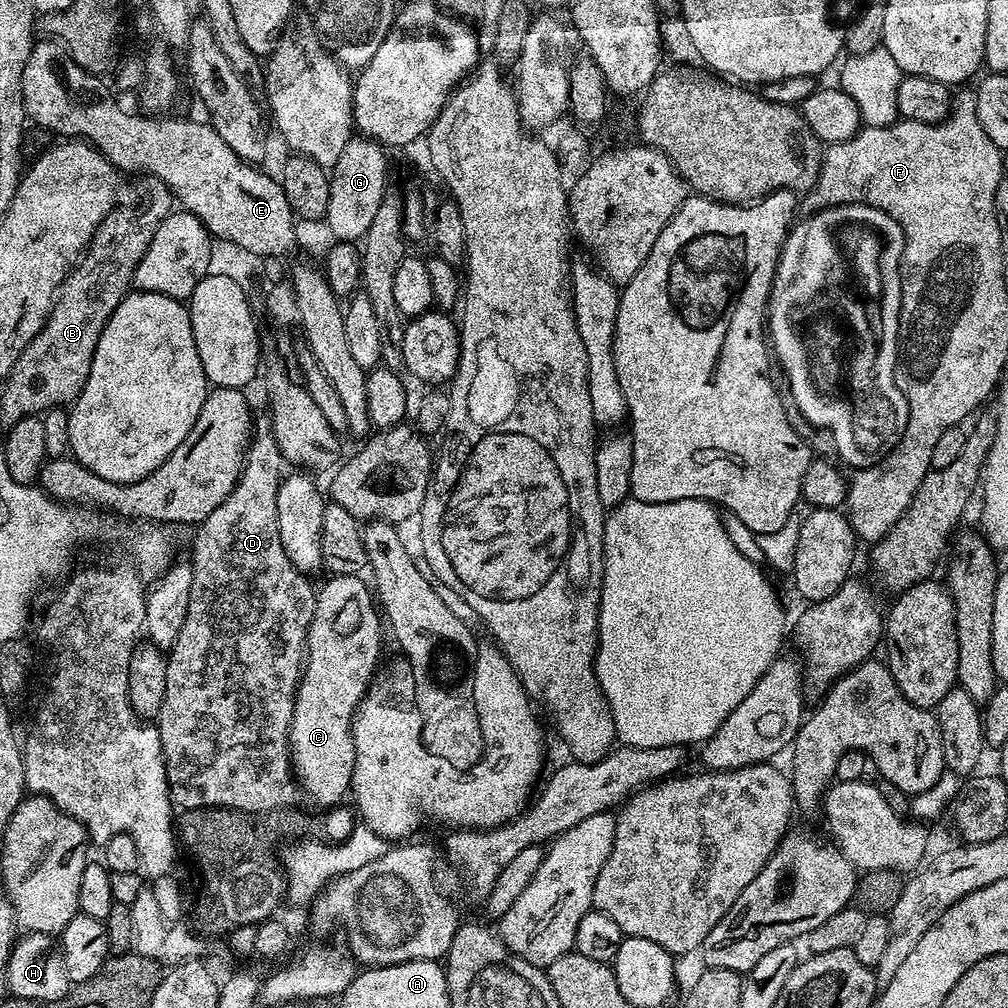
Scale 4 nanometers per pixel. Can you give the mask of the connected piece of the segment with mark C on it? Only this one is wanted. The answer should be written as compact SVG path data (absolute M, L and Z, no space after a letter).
M333 576L327 577L328 581L324 585L319 585L316 598L316 609L312 615L312 621L308 627L308 643L306 645L306 659L304 662L304 674L300 677L300 685L296 691L296 701L294 702L294 714L292 715L292 725L288 735L288 747L292 753L292 766L299 783L317 800L320 806L336 806L341 803L340 800L349 795L352 787L352 771L354 770L354 738L352 737L352 718L356 715L356 707L364 699L364 693L368 691L369 684L374 679L374 673L377 671L380 660L380 624L382 628L382 616L378 611L377 601L374 599L374 592L371 587L363 584L360 576Z

